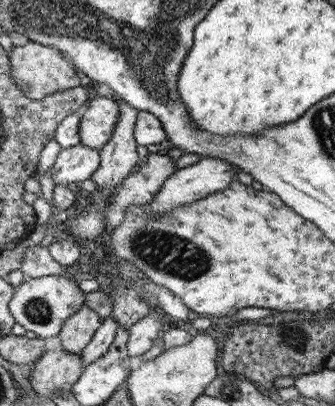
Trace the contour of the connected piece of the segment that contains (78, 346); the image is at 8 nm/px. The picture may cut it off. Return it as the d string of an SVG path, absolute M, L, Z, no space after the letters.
M84 305L63 323L59 333L61 348L69 353L82 353L99 326L101 326L99 314Z

